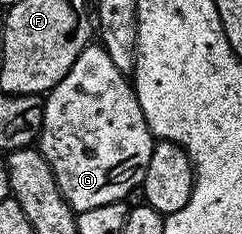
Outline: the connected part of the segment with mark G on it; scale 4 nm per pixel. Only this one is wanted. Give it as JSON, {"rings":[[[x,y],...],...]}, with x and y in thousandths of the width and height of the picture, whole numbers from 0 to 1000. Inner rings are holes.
{"rings":[[[413,188],[351,197],[277,325],[182,406],[178,432],[174,530],[145,607],[227,752],[244,821],[306,906],[529,850],[541,816],[587,791],[640,594],[574,462],[545,346],[521,303],[475,291]]]}

